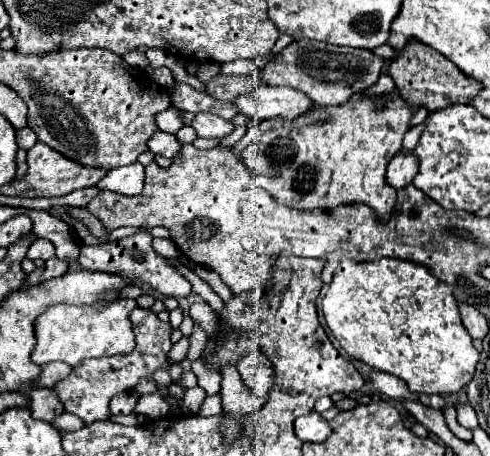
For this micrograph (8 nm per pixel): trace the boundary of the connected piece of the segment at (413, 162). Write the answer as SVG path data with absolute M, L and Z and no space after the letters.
M413 149L411 151L399 151L387 167L387 181L395 189L401 189L403 185L411 183L417 173L419 173L419 159L413 153Z

